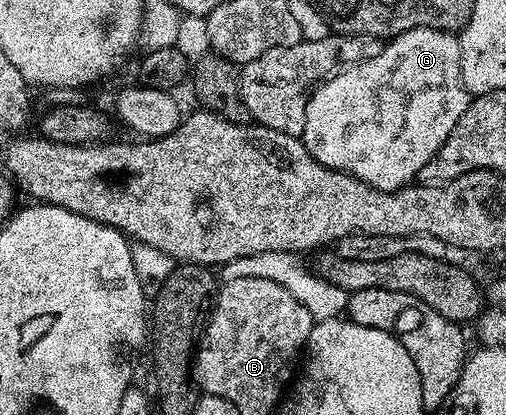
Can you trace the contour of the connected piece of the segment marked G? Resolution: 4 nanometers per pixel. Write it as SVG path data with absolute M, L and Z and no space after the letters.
M415 28L388 39L379 56L355 62L326 78L309 95L303 141L319 164L350 174L376 190L401 190L439 152L470 101L469 90L461 79L460 37L448 30Z

